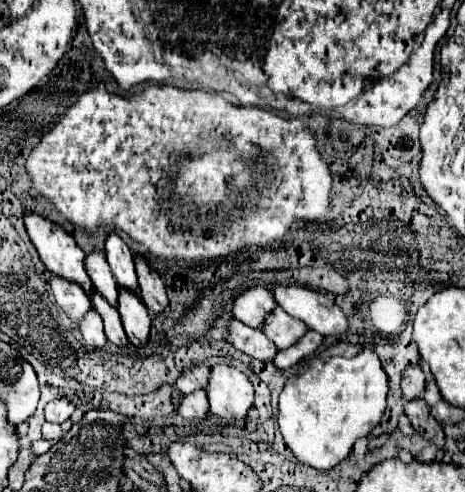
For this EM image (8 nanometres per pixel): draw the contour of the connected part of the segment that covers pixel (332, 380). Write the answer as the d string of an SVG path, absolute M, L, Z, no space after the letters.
M347 342L333 344L325 352L307 360L303 366L305 368L301 372L287 378L285 388L279 394L279 430L299 462L317 470L329 470L351 452L359 436L369 436L379 424L387 406L387 374L383 372L377 354L369 346Z

